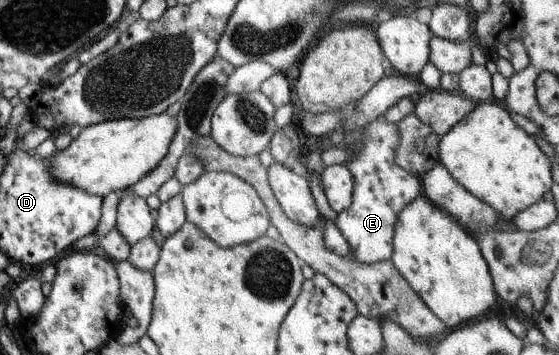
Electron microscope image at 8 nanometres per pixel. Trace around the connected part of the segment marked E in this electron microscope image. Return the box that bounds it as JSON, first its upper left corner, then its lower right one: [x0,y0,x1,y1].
[333,113,421,264]

